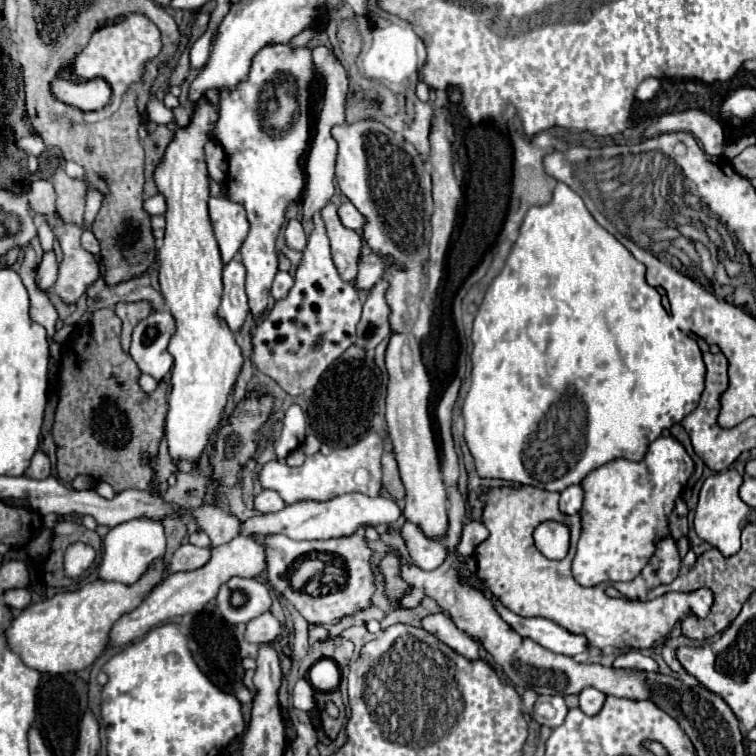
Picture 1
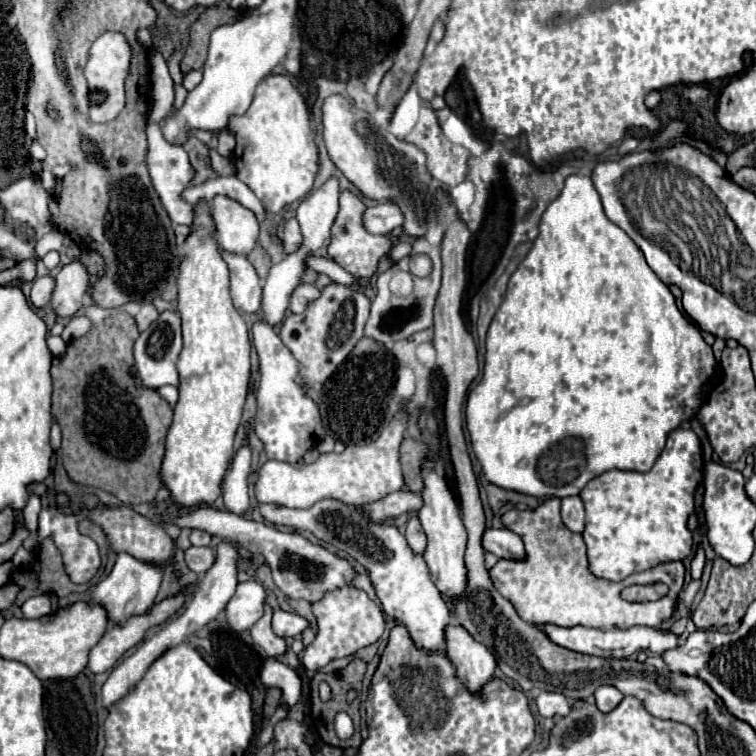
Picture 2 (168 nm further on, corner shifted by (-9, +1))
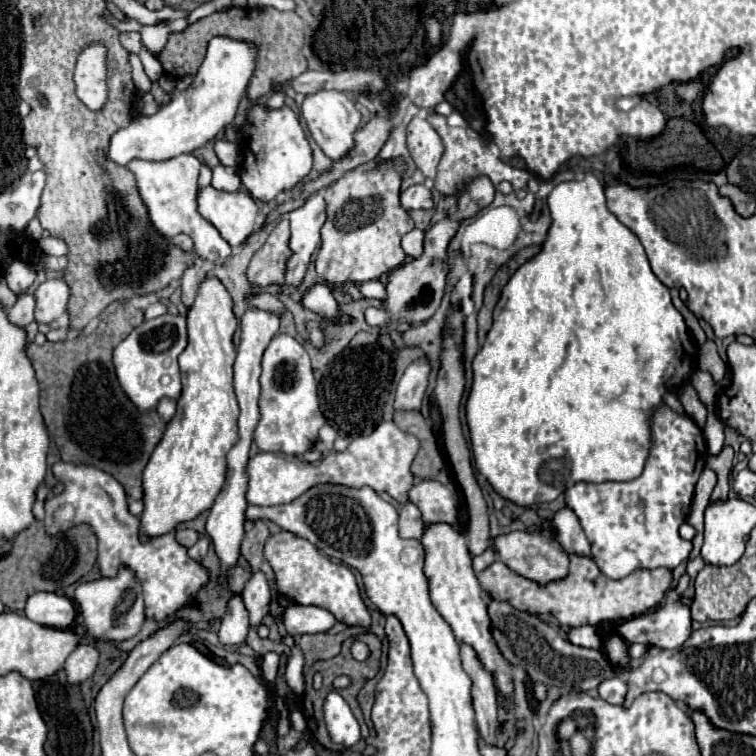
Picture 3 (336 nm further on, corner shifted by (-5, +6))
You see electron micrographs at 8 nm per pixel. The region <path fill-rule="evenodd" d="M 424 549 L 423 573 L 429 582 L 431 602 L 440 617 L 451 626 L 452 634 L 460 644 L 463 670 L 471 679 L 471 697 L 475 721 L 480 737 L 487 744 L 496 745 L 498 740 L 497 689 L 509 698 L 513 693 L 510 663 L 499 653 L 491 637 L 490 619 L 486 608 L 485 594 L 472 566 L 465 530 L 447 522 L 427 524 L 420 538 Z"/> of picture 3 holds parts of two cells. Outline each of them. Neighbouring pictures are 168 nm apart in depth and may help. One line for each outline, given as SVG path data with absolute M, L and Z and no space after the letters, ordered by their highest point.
M434 522L426 525L420 542L424 549L423 573L429 582L429 595L433 606L439 611L440 617L451 626L456 642L475 649L481 665L492 675L496 689L509 698L514 691L512 667L499 653L498 646L491 637L485 594L472 566L465 530L457 525L448 525L447 522Z
M460 644L463 670L471 679L471 697L475 721L480 737L487 744L496 745L498 740L497 689L492 675L481 665L472 646Z

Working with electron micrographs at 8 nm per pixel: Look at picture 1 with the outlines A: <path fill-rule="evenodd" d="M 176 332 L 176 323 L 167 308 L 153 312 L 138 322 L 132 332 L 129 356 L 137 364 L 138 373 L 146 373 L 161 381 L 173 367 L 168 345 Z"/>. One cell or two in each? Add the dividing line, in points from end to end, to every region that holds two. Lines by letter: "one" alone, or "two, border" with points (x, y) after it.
A: one

